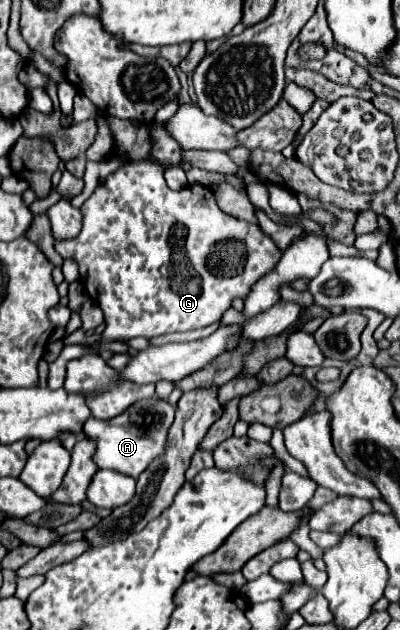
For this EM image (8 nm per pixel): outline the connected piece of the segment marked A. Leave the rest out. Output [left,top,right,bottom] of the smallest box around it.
[83,400,175,478]

